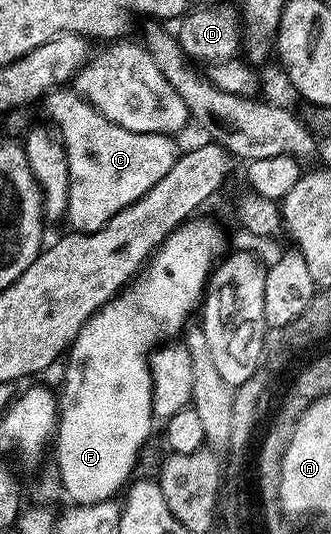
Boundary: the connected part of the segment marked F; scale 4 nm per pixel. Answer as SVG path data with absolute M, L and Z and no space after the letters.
M201 217L184 222L179 229L166 236L140 277L102 310L89 317L87 324L83 324L79 336L75 336L67 351L65 379L59 386L55 461L62 476L62 487L66 489L70 503L90 506L96 502L110 501L116 495L113 493L117 489L120 491L134 477L133 469L137 466L137 457L140 456L141 449L155 425L153 377L149 371L148 357L158 344L172 343L176 339L173 337L177 333L178 337L190 325L189 317L198 313L210 285L215 269L213 257L226 253L224 232L215 223Z

